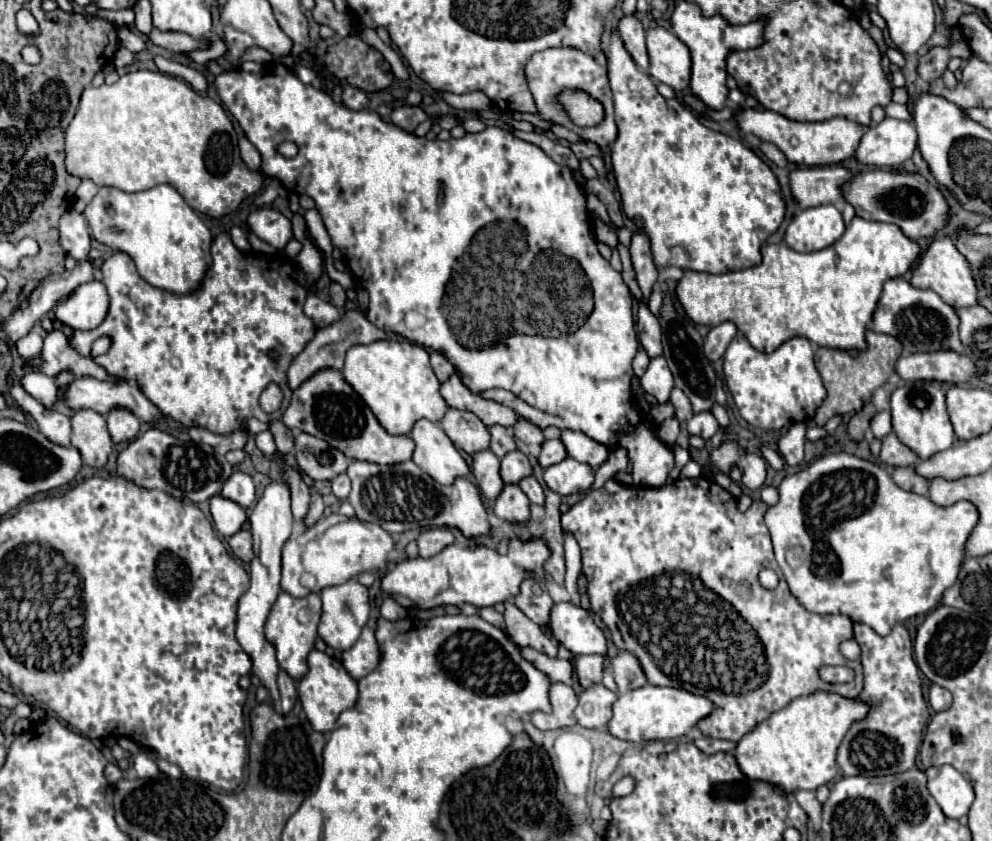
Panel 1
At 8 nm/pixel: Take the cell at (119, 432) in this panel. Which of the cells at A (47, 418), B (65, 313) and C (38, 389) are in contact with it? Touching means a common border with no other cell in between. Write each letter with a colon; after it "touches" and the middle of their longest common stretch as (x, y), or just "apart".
A: apart
B: apart
C: apart

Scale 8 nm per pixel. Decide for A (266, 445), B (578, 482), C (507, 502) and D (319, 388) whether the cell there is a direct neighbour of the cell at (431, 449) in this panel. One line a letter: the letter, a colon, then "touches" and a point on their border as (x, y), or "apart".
A: apart
B: apart
C: apart
D: touches (414, 445)

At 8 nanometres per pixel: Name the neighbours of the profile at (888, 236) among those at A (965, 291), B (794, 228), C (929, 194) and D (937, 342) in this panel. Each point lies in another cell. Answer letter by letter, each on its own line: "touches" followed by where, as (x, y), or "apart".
A: touches (915, 263)
B: touches (815, 250)
C: touches (888, 222)
D: touches (879, 296)

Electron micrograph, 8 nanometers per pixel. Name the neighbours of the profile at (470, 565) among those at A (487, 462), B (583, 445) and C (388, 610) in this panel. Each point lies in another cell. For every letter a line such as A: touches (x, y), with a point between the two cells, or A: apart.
A: apart
B: apart
C: touches (396, 601)

